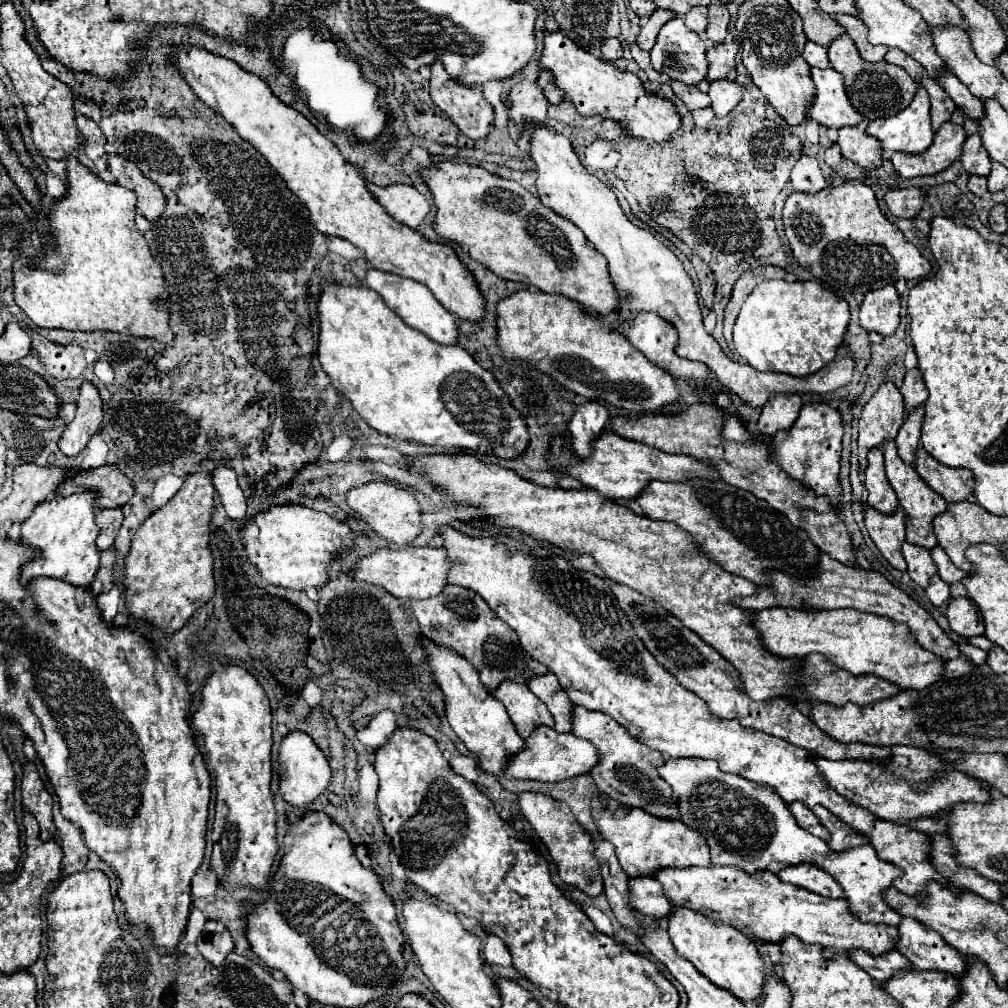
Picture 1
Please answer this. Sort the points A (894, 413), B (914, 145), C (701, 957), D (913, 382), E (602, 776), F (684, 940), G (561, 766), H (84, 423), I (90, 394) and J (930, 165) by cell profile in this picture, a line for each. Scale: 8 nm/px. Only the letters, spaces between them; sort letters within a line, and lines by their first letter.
A
B
C F
D
E
G
H I
J

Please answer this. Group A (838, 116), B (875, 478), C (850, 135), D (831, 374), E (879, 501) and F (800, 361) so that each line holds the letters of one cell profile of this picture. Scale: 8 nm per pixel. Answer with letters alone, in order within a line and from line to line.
A
B E
C
D
F

